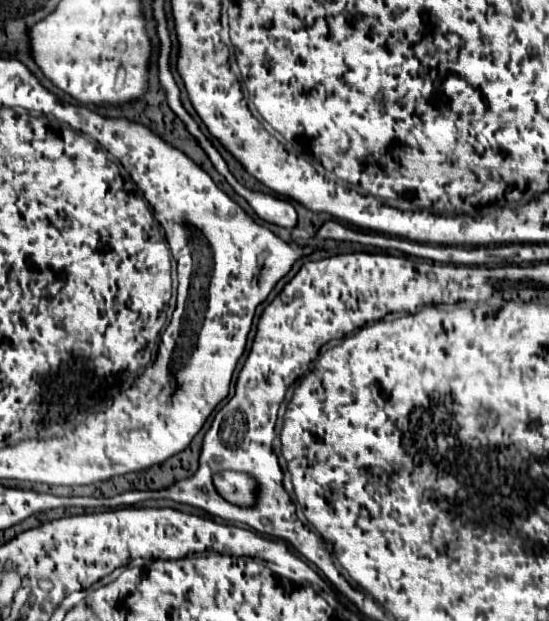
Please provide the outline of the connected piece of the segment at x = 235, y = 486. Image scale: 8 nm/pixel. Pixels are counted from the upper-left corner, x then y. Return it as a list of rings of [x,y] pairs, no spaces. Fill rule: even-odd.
[[[218,472],[214,476],[214,486],[218,492],[224,494],[226,500],[240,504],[240,506],[252,506],[254,504],[254,490],[256,484],[248,478],[248,474],[238,472]]]

